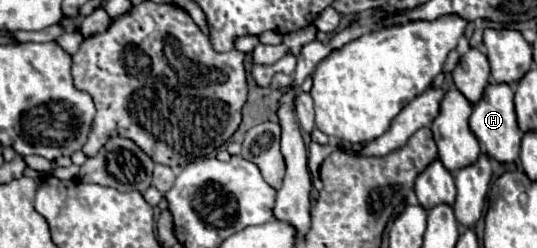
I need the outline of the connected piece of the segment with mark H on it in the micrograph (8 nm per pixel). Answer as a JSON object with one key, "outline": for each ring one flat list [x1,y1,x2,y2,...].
{"outline":[[497,83,487,85,483,99,473,105,473,115,469,119,469,127,475,133,475,137,479,139,483,151,491,159,495,159,499,163,515,163,519,159,521,131,517,127,517,117,515,117,515,109,513,109,513,89,509,85,497,85]]}

